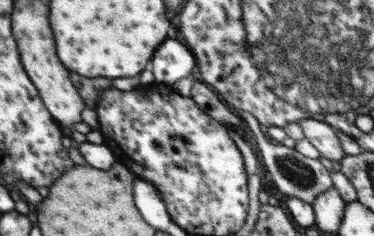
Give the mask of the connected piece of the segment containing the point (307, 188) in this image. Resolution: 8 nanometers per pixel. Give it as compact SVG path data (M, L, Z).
M244 110L240 111L241 114L239 115L247 122L256 139L259 152L261 152L261 162L263 162L263 166L267 168L267 172L271 174L271 180L273 180L273 184L275 184L275 188L277 188L279 192L285 194L286 197L299 198L299 200L304 200L312 204L321 192L333 186L329 170L319 162L319 159L307 158L295 148L289 148L279 142L266 139L260 129L260 123L255 116Z

